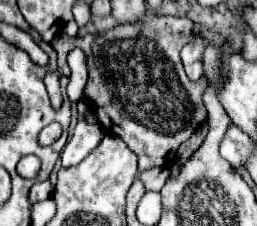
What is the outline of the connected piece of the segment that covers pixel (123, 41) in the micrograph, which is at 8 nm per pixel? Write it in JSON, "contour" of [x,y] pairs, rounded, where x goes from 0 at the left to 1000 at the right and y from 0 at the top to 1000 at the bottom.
{"contour":[[[568,75],[529,102],[444,111],[412,146],[374,155],[350,226],[335,235],[342,367],[327,394],[389,553],[412,588],[459,597],[537,686],[537,757],[591,739],[661,739],[685,712],[693,650],[732,624],[802,518],[786,420],[809,385],[802,350],[739,358],[700,270],[708,173],[755,137],[755,111],[724,75]]]}

